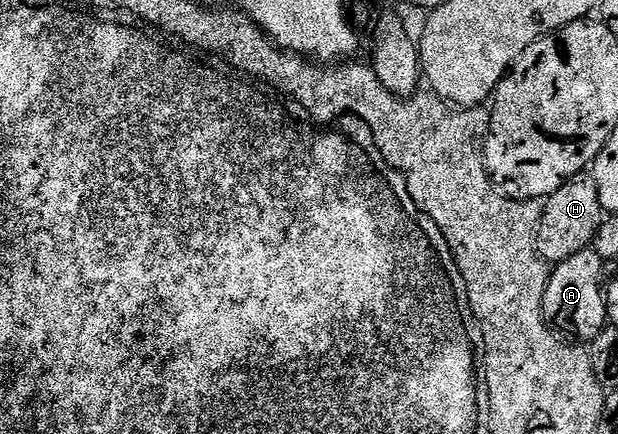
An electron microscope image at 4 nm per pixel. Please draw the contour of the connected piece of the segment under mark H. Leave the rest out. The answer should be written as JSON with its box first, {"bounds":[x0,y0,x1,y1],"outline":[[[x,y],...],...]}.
{"bounds":[537,171,602,265],"outline":[[[592,171],[575,174],[575,178],[563,182],[563,186],[559,186],[559,190],[555,190],[555,194],[551,194],[544,201],[541,221],[537,223],[537,252],[550,265],[561,264],[565,259],[592,245],[602,221],[599,186],[595,186]]]}

